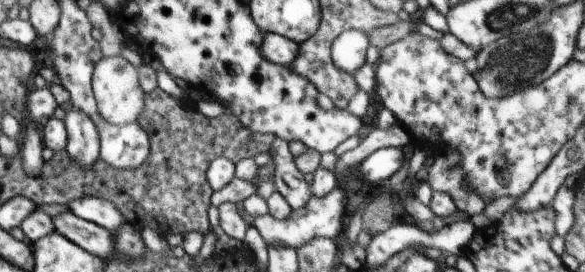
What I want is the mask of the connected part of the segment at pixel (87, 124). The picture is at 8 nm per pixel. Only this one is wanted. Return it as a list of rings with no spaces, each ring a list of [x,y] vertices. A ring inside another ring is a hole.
[[[68,105],[63,123],[67,132],[65,151],[82,168],[90,168],[98,161],[98,133],[93,119],[78,108]]]

